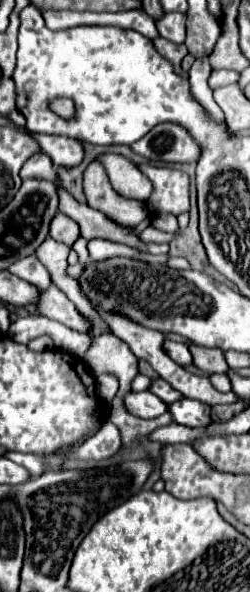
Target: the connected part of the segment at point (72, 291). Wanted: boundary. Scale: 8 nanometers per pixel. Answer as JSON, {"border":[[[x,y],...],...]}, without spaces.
{"border":[[[47,237],[43,241],[43,245],[37,249],[37,259],[45,265],[45,269],[51,275],[53,285],[57,285],[75,305],[79,311],[83,311],[83,315],[97,315],[91,307],[91,303],[85,299],[85,295],[79,291],[79,279],[71,277],[67,273],[67,255],[69,255],[69,247],[65,243],[53,241],[51,237]]]}

